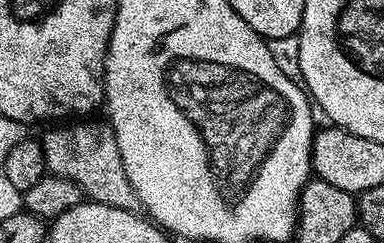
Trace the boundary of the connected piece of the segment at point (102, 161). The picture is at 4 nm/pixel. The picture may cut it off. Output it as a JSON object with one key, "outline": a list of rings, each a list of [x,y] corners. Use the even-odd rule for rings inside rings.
{"outline":[[[68,120],[63,124],[53,125],[56,127],[46,131],[44,138],[39,139],[47,173],[57,174],[78,184],[85,199],[123,210],[136,210],[136,193],[130,180],[126,180],[126,168],[118,152],[116,133],[107,121],[88,121],[92,120]]]}

